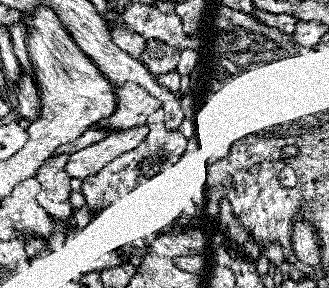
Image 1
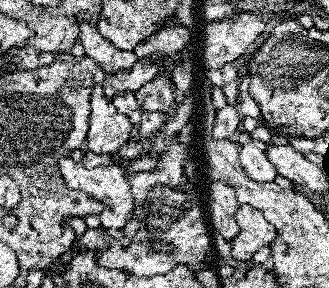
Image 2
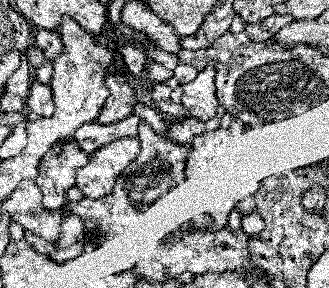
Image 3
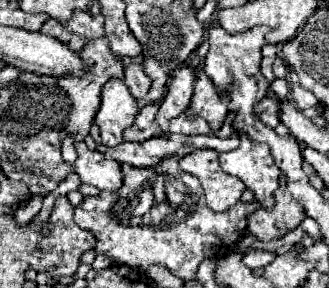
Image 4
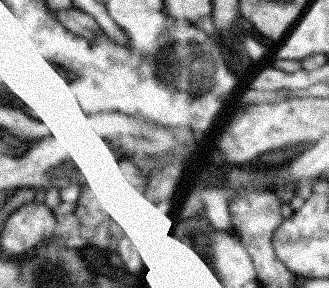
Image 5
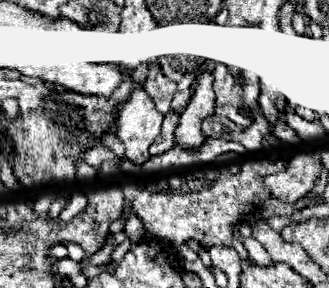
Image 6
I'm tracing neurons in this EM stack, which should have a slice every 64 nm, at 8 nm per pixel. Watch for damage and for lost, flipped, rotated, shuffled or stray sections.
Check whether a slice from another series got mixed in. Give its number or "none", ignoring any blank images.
5

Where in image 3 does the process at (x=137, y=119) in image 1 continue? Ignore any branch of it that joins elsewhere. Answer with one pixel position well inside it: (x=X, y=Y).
(x=118, y=106)

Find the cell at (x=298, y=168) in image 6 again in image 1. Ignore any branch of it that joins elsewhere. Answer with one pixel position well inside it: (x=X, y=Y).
(x=22, y=212)

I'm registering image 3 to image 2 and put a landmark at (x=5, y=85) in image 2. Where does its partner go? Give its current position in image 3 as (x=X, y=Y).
(x=298, y=53)

